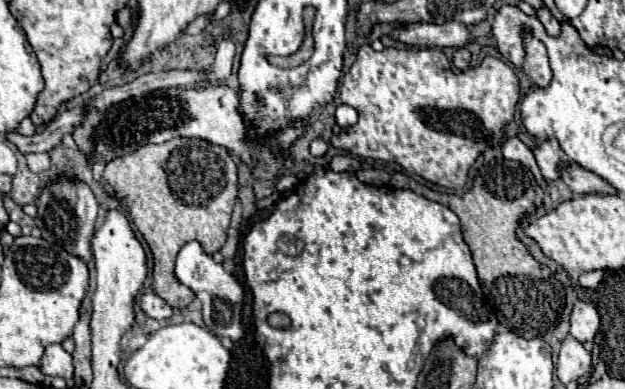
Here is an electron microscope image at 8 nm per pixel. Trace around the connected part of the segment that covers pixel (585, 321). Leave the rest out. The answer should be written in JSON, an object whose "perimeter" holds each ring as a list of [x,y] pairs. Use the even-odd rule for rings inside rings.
{"perimeter":[[[578,301],[570,317],[570,335],[580,343],[593,341],[600,327],[600,315],[590,301]]]}

